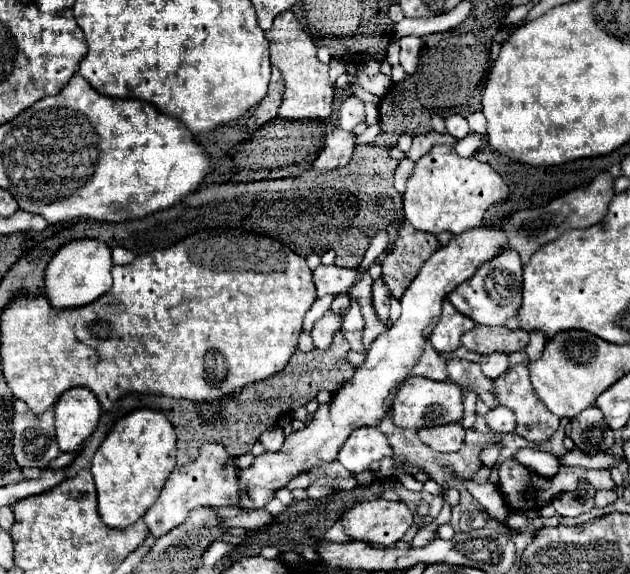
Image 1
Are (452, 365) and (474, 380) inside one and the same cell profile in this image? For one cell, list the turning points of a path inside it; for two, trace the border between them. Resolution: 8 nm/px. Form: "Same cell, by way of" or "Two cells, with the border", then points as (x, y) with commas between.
Same cell, by way of (460, 380)

